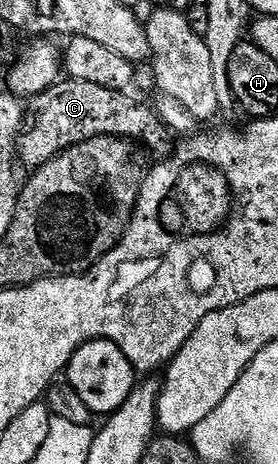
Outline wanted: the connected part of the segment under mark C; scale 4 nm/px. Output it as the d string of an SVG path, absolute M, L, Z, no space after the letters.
M67 78L56 82L26 103L23 128L17 143L17 154L22 165L30 168L44 166L62 150L94 138L125 138L138 144L144 151L147 149L152 159L170 158L177 145L170 127L150 105L142 106L138 101L141 102L130 93L101 88L101 84L89 84L85 80Z

